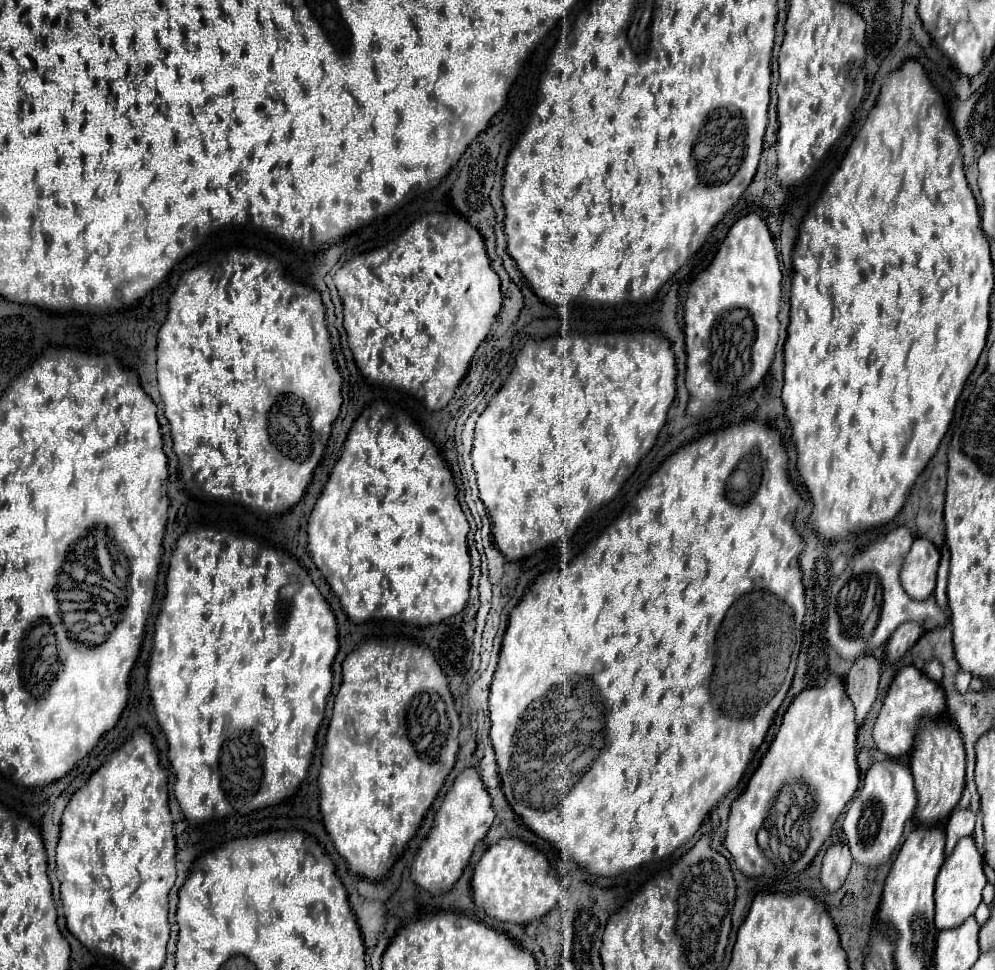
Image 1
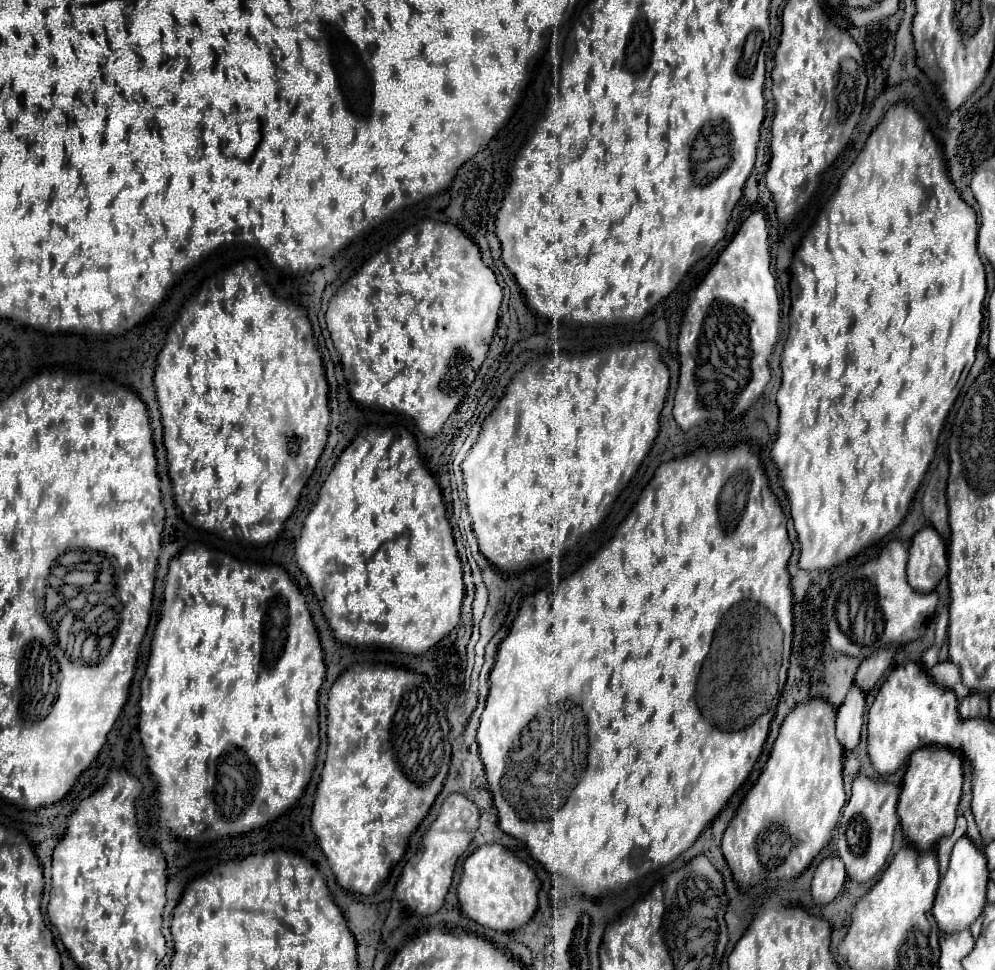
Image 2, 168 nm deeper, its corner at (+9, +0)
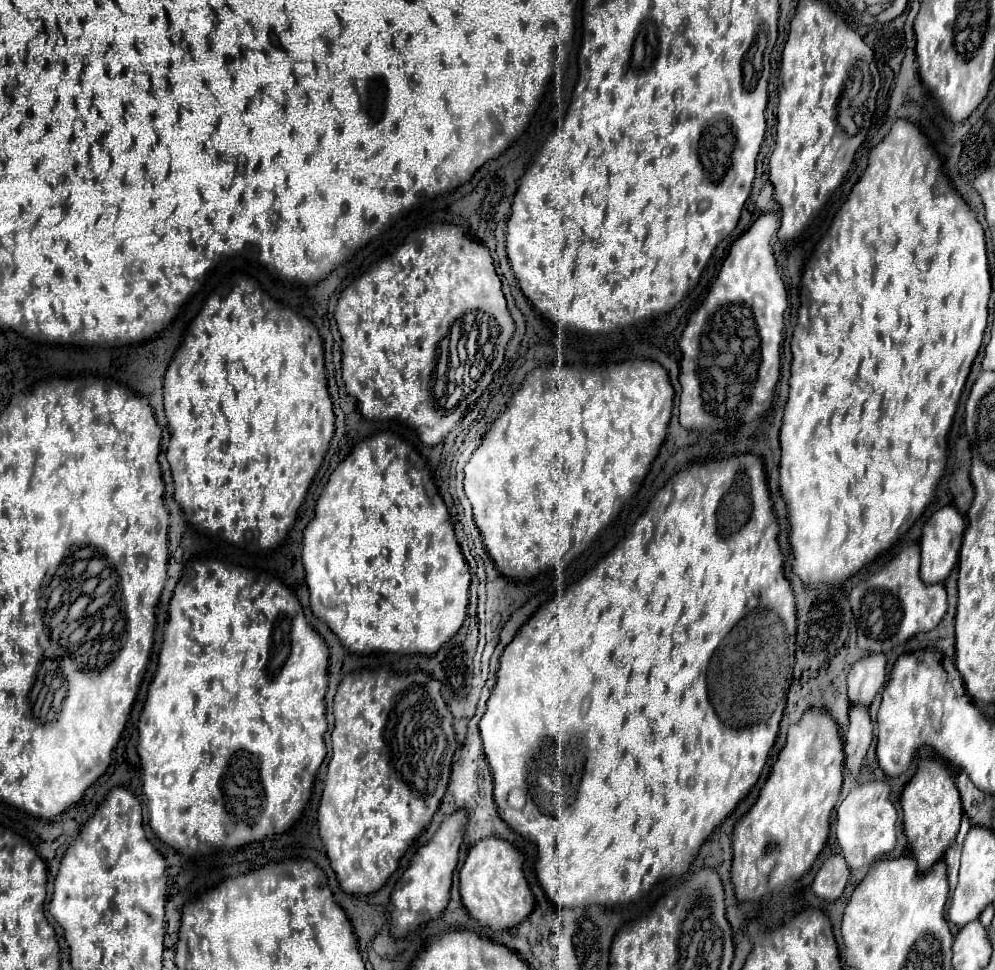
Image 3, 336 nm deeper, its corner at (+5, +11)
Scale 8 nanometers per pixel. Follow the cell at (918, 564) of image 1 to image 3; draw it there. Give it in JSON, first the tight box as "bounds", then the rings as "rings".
{"bounds":[920,505,966,583],"rings":[[[946,505],[938,509],[922,527],[922,539],[920,539],[920,549],[922,549],[922,567],[920,575],[924,583],[944,583],[950,571],[958,563],[958,551],[962,545],[962,535],[966,529],[966,519],[958,511],[956,505]]]}

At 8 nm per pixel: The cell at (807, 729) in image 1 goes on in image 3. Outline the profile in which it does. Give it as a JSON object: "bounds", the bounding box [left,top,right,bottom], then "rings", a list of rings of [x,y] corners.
{"bounds":[732,709,844,901],"rings":[[[810,709],[788,729],[788,741],[764,783],[758,801],[736,823],[732,833],[732,883],[736,899],[760,901],[774,889],[798,881],[824,849],[830,815],[840,797],[844,749],[836,721],[824,709]]]}

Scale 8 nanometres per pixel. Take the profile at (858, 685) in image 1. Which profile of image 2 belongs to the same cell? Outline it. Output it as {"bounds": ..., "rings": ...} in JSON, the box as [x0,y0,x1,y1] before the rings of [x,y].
{"bounds":[836,684,864,750],"rings":[[[854,684],[850,686],[842,706],[838,708],[838,718],[836,718],[836,738],[846,750],[852,750],[860,742],[860,730],[864,722],[864,692],[856,688]]]}

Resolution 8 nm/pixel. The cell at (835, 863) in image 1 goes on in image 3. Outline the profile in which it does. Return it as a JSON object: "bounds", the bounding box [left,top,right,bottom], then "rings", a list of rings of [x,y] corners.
{"bounds":[812,855,850,903],"rings":[[[832,855],[820,867],[820,871],[818,871],[818,875],[812,883],[812,891],[820,899],[824,899],[828,903],[834,903],[844,893],[844,887],[848,883],[848,875],[850,875],[850,867],[844,861],[844,857],[842,855]]]}

